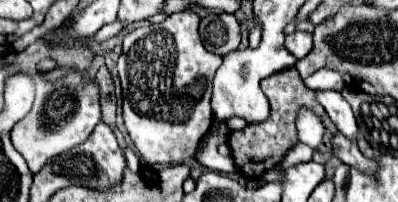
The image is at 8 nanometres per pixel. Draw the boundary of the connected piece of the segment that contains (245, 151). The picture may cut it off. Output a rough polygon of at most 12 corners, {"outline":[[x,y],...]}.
{"outline":[[295,68],[263,78],[269,118],[229,132],[243,178],[275,168],[299,142],[295,114],[323,114]]}

